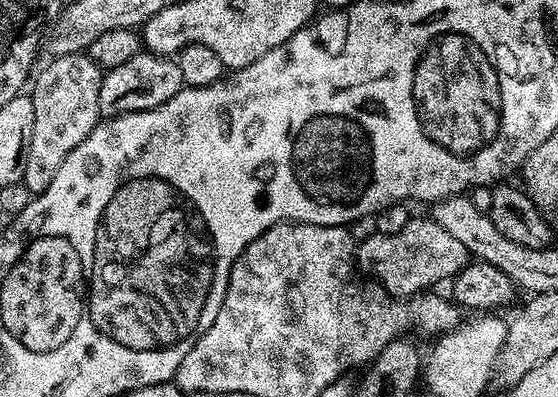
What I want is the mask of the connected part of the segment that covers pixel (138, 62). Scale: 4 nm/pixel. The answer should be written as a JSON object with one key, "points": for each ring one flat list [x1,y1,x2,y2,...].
{"points":[[140,50,133,58,129,58,129,62,104,71,99,95,100,117,110,118,124,116,130,112,153,110,169,102,169,98,173,98,173,94,177,94,183,87,185,85,181,78,181,66,178,59]]}

